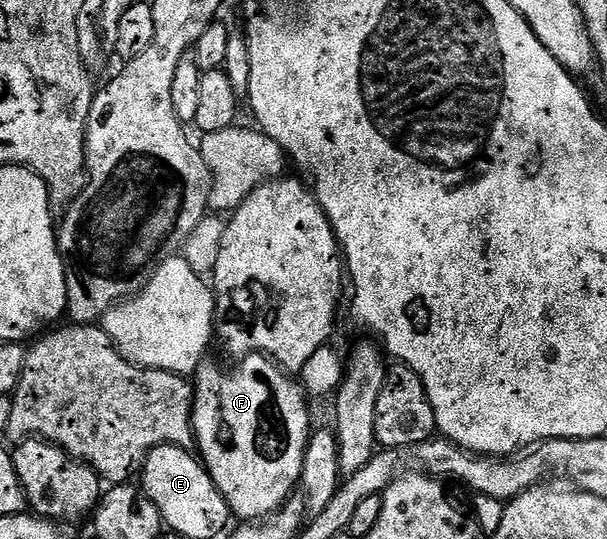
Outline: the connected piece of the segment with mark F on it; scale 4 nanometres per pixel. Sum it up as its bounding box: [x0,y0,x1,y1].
[192,353,310,521]

